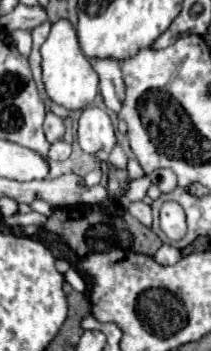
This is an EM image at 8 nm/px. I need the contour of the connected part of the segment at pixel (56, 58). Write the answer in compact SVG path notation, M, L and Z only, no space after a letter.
M60 19L58 23L54 23L40 53L42 53L42 71L44 71L42 79L46 85L48 97L72 113L86 109L98 93L98 73L94 73L90 61L80 49L74 25L70 25L70 21L66 19Z

